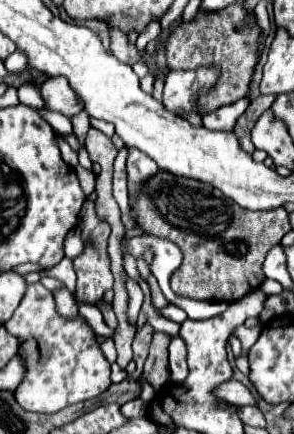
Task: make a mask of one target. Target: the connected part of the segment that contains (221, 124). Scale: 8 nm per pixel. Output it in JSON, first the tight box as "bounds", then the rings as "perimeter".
{"bounds":[203,97,249,131],"perimeter":[[[247,97],[235,101],[235,105],[229,105],[229,107],[225,105],[225,107],[217,109],[215,113],[205,115],[203,117],[203,125],[207,129],[211,129],[211,131],[229,131],[229,129],[233,129],[237,117],[247,109],[247,105],[249,105]]]}

